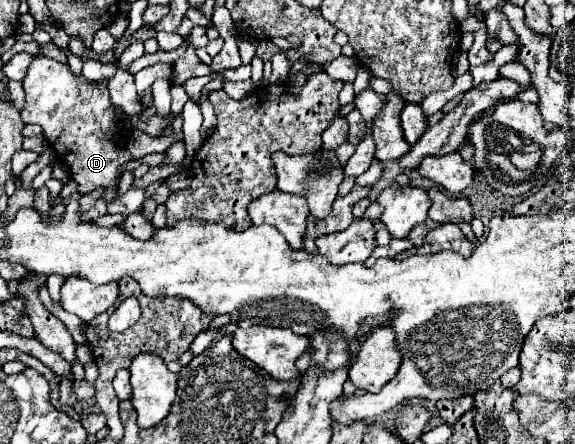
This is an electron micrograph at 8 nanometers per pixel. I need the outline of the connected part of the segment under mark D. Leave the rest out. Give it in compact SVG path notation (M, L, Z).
M37 55L29 65L27 77L23 79L23 89L23 123L37 123L43 127L45 139L53 147L57 159L71 173L71 179L77 183L77 191L81 195L87 195L103 187L101 199L105 203L117 199L119 179L123 175L121 167L133 161L133 155L129 153L125 143L117 141L117 135L125 129L125 121L113 111L107 81L87 81L85 77L77 77L69 69L69 65Z

